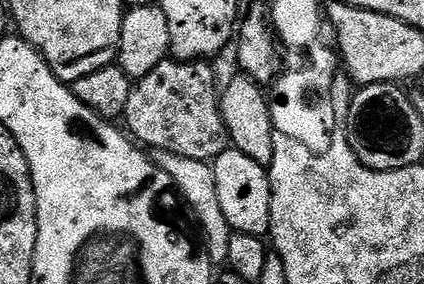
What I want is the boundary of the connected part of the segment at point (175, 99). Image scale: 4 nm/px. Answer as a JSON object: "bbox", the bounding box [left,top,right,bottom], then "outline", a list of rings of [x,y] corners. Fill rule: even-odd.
{"bbox":[123,59,229,162],"outline":[[[166,59],[158,63],[145,77],[139,78],[132,86],[132,94],[124,108],[123,124],[127,132],[141,146],[152,146],[153,150],[172,152],[174,155],[185,156],[186,159],[211,162],[223,149],[229,148],[228,132],[220,114],[218,104],[218,84],[212,78],[211,64],[203,60],[181,61]]]}

